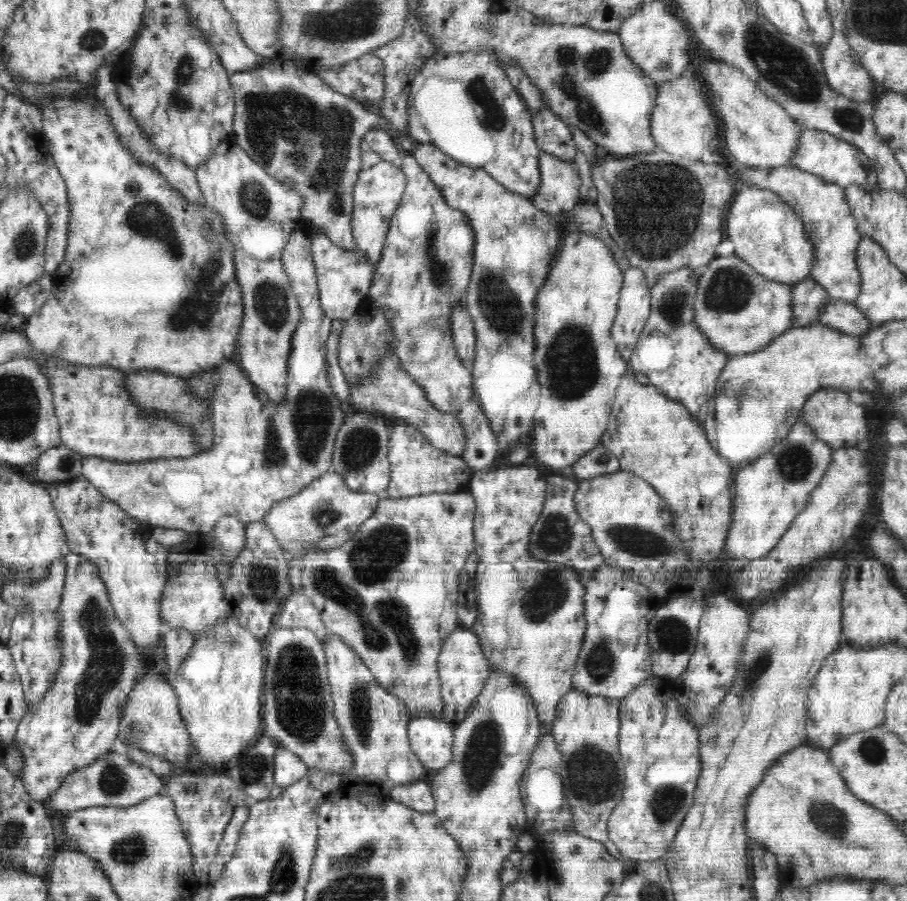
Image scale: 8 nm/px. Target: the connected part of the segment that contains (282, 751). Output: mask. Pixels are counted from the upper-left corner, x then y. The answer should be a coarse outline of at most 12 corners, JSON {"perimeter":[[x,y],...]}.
{"perimeter":[[278,745],[274,782],[283,789],[307,776],[298,755]]}

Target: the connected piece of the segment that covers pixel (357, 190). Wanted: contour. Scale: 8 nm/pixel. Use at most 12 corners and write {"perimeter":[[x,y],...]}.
{"perimeter":[[399,163],[360,171],[352,234],[374,265],[407,182]]}

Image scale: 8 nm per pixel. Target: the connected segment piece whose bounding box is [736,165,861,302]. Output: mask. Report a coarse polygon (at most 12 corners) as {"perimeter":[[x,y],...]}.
{"perimeter":[[792,165],[743,167],[778,193],[814,243],[808,278],[834,300],[860,294],[861,236],[845,188]]}

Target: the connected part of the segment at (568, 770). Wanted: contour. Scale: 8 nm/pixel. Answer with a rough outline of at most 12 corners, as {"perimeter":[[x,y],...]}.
{"perimeter":[[572,688],[551,735],[577,833],[609,840],[623,795],[619,701]]}

